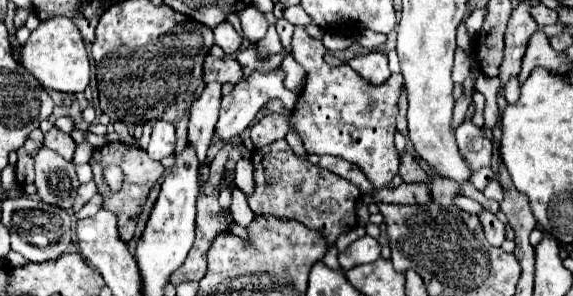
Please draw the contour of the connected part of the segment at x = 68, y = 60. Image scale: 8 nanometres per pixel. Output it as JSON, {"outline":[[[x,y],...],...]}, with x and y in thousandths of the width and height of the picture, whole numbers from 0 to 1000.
{"outline":[[[99,54],[89,68],[75,68],[51,122],[51,135],[37,155],[37,223],[58,250],[58,264],[75,291],[110,318],[138,318],[155,284],[155,189],[148,142],[134,101],[134,88],[113,61]]]}

